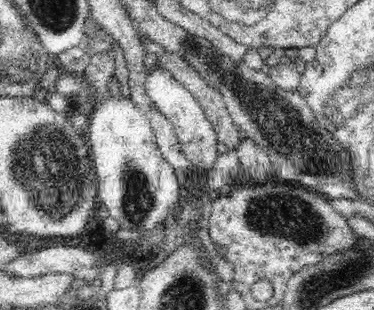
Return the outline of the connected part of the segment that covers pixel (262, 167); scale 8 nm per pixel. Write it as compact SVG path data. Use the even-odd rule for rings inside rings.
M241 137L241 144L236 152L248 183L262 183L274 178L269 155L251 138Z

